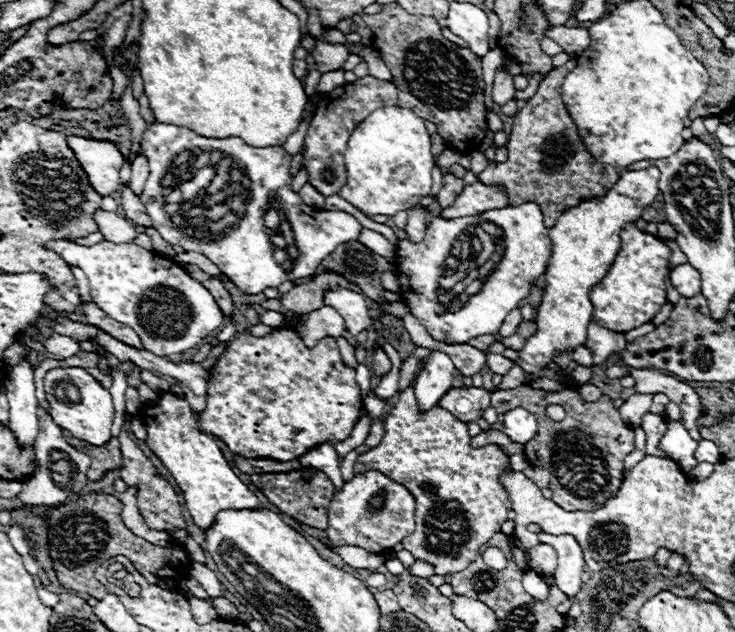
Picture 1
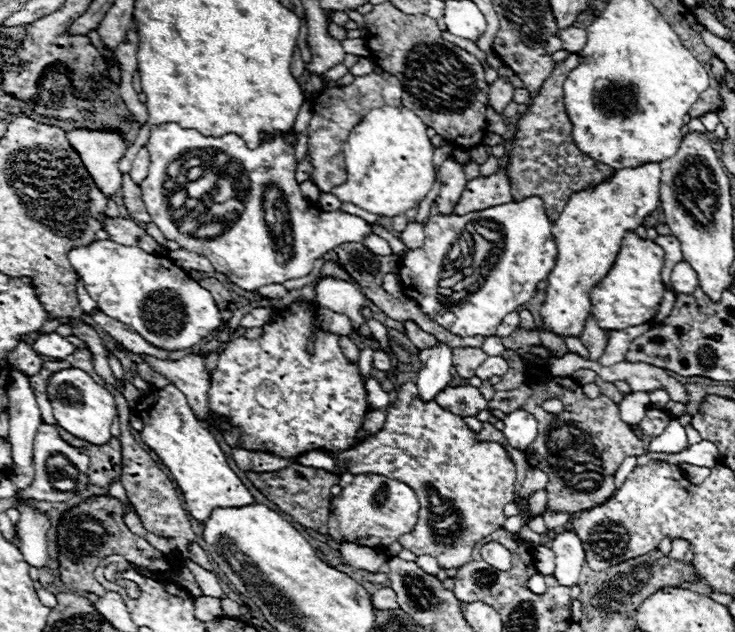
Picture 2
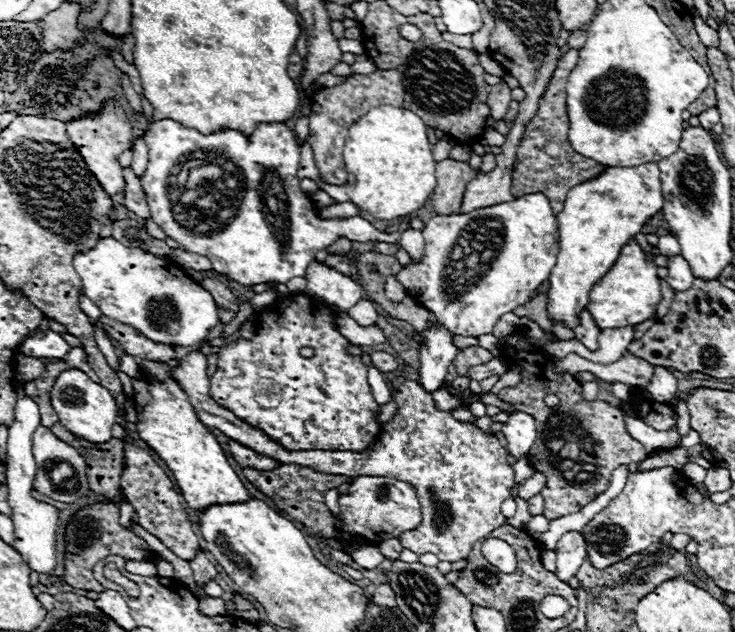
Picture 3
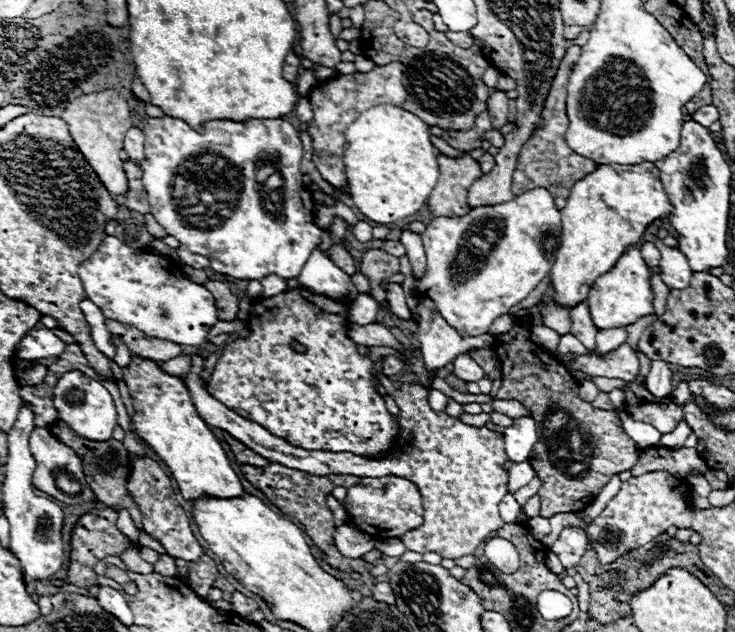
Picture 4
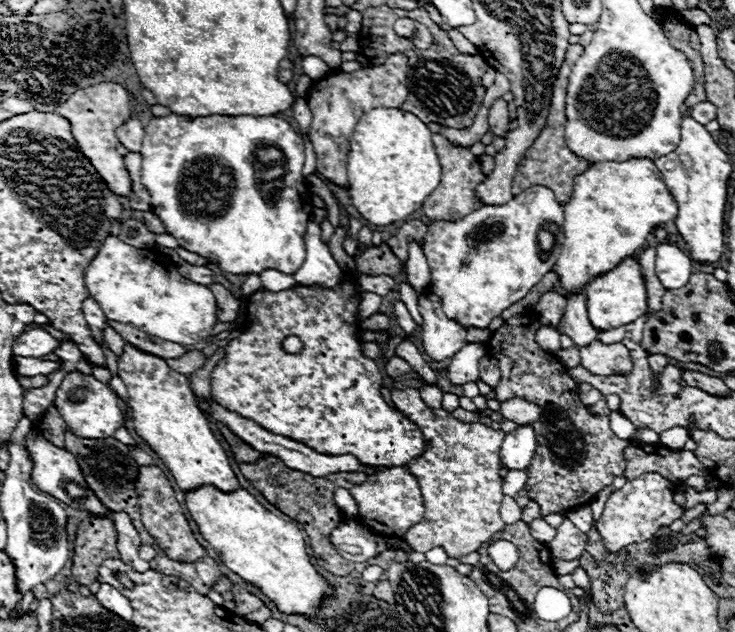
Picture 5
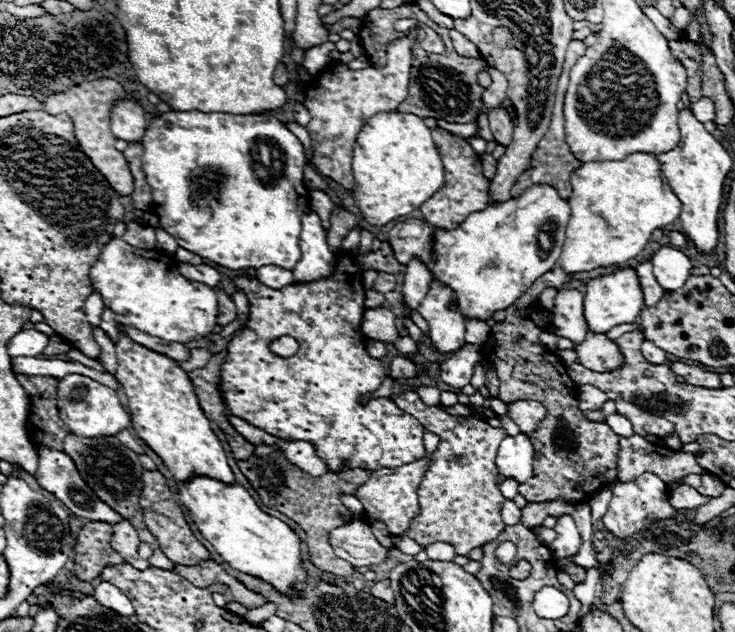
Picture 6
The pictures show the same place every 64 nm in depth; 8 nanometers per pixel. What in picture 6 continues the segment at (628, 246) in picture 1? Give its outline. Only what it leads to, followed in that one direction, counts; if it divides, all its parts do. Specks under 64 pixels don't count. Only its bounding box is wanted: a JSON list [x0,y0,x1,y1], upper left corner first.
[584,266,644,334]

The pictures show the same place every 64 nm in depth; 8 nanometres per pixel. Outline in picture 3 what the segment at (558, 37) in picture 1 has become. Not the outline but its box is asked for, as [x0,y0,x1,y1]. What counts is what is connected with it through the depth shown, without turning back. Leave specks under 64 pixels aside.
[568,30,586,50]

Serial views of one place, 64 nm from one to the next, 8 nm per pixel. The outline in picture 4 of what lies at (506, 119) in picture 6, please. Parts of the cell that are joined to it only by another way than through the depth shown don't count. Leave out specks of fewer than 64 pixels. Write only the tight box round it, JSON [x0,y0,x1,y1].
[488,90,508,130]

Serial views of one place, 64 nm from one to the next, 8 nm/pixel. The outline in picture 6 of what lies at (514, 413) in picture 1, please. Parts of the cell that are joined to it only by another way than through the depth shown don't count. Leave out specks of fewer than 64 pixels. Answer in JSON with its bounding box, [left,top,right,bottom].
[496,432,534,484]

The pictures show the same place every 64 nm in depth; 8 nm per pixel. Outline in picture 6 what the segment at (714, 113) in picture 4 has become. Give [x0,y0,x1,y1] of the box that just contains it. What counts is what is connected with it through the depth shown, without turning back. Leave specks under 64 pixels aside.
[692,98,714,124]

